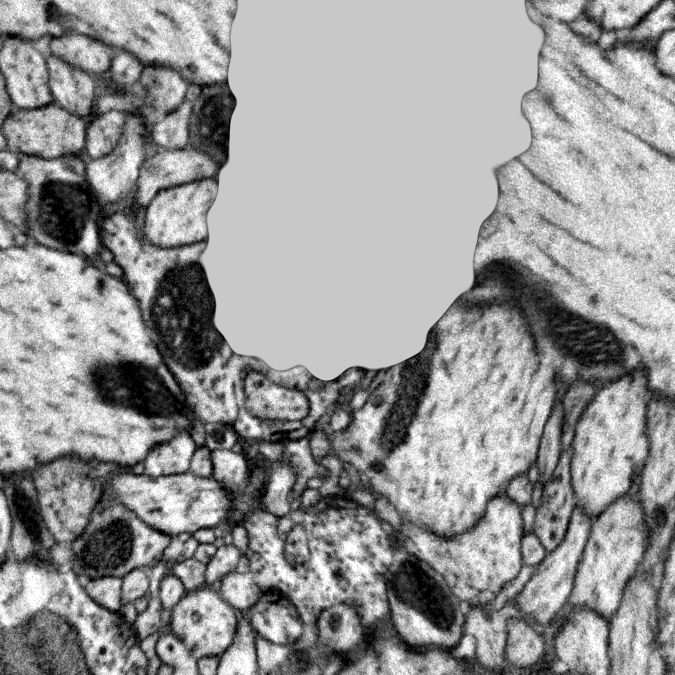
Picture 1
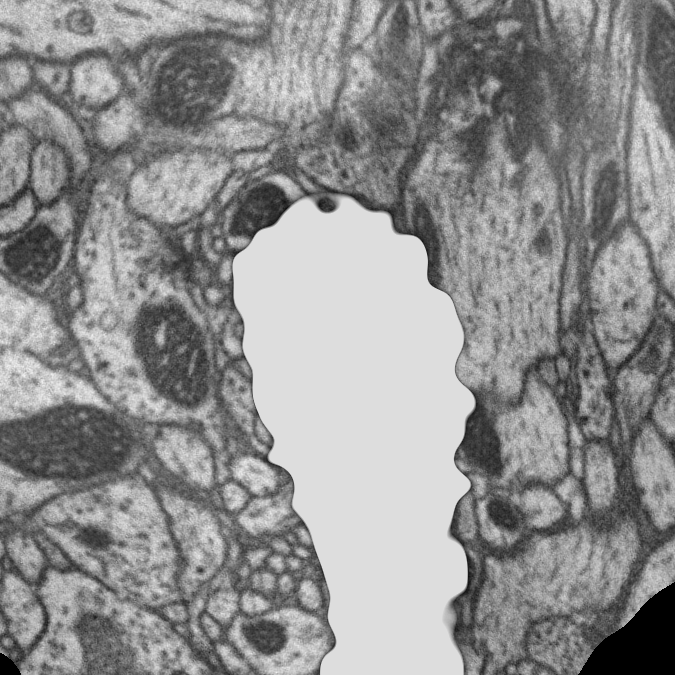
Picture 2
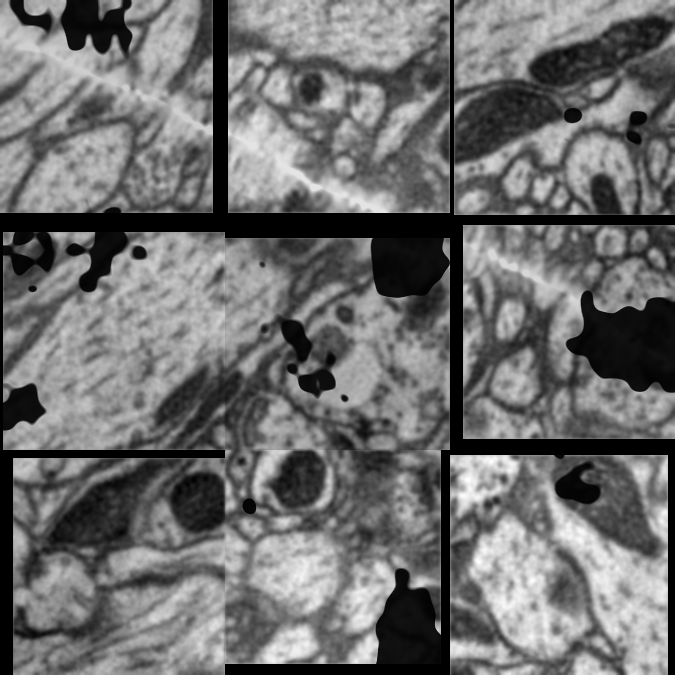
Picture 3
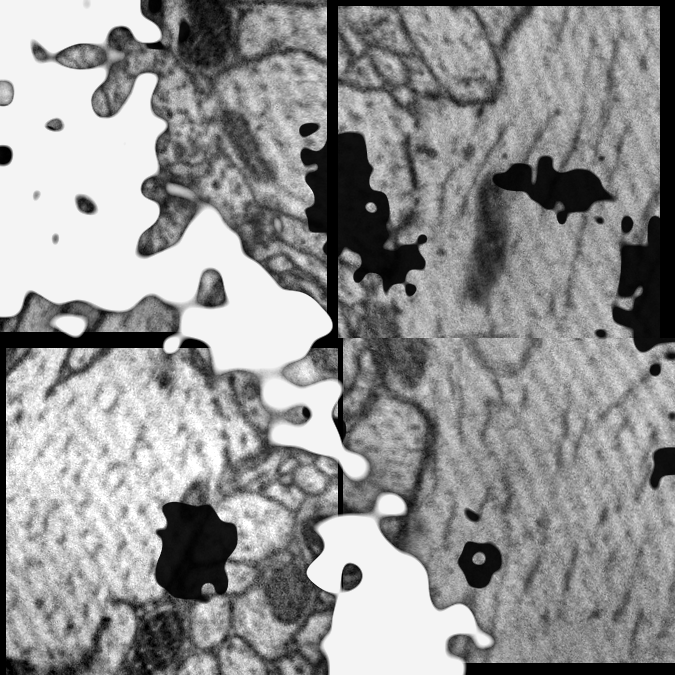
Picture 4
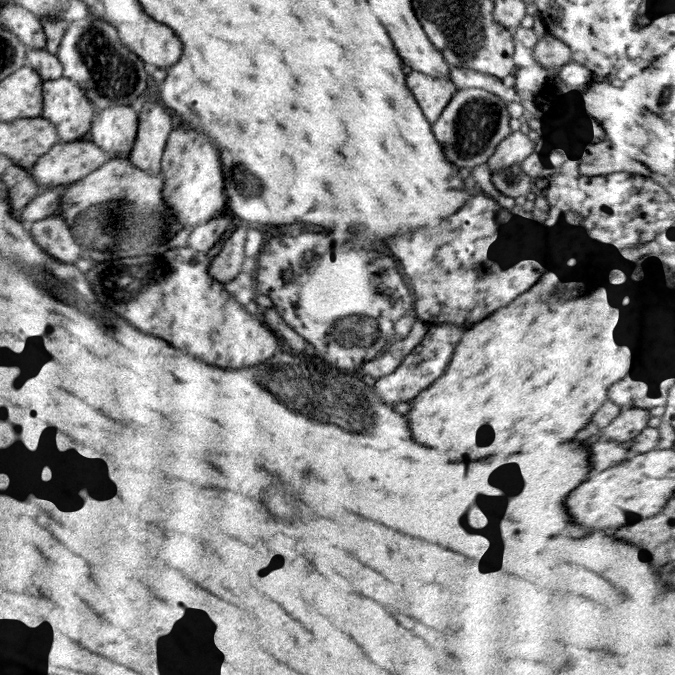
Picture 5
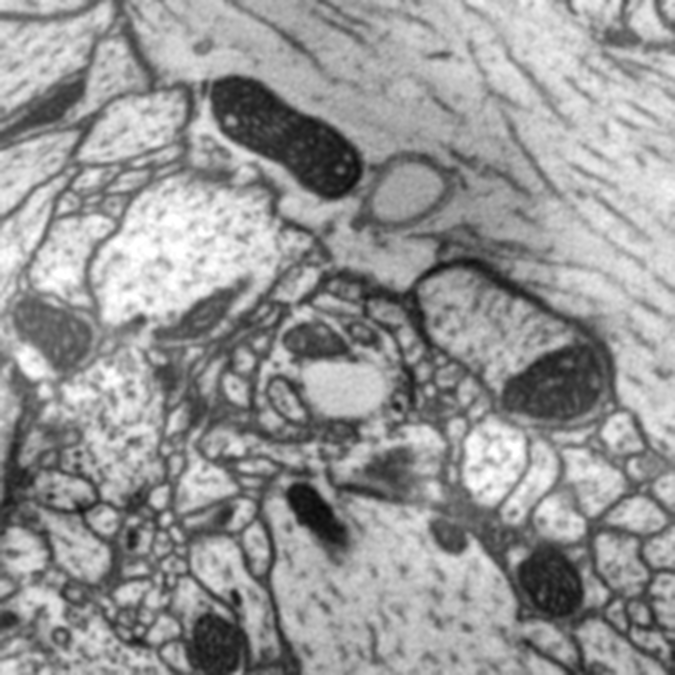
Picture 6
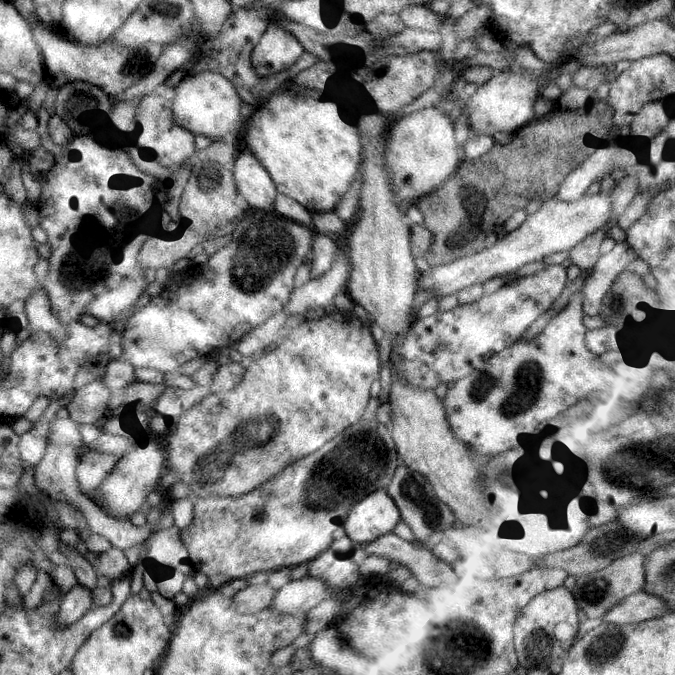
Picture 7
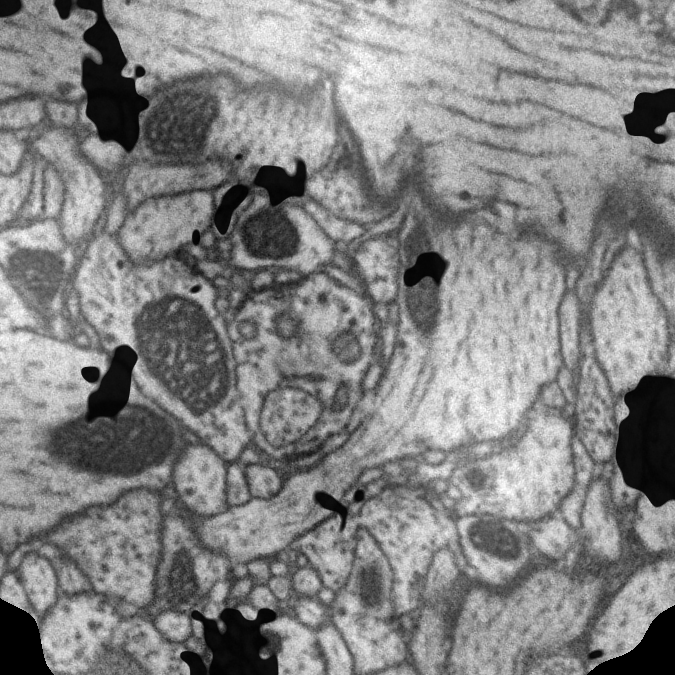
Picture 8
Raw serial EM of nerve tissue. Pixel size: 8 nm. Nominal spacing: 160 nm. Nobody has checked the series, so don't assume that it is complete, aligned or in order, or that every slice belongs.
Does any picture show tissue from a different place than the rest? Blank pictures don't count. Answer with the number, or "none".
7

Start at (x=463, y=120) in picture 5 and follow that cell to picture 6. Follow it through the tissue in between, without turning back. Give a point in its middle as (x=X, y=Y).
(x=229, y=516)

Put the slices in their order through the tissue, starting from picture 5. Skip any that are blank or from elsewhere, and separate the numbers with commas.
5, 4, 6, 1, 8, 2, 3

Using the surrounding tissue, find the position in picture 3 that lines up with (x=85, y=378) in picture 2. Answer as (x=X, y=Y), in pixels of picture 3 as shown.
(x=520, y=493)

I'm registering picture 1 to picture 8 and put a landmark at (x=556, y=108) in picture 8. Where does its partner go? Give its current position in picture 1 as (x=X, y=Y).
(x=628, y=194)

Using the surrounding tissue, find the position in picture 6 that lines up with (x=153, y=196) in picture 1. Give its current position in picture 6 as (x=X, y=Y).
(x=537, y=466)

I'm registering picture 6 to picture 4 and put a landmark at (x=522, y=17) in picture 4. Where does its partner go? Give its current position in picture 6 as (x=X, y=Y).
(x=112, y=61)

